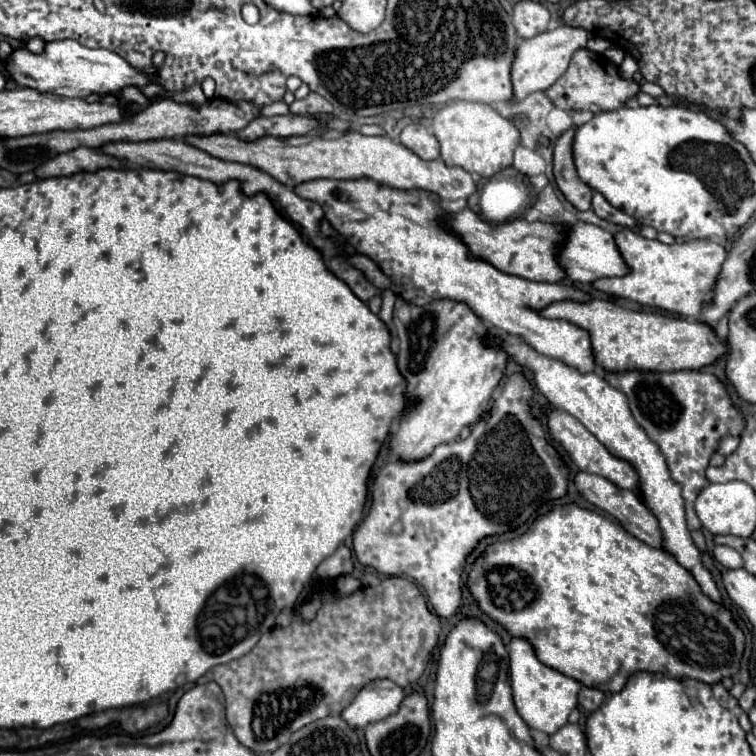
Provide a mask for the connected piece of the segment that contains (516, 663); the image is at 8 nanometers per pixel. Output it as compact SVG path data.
M513 637L507 649L509 649L511 689L513 689L513 699L515 699L515 707L519 715L531 729L553 735L557 729L561 729L567 723L569 713L577 707L577 693L581 685L575 679L543 665L535 657L531 643L521 637Z

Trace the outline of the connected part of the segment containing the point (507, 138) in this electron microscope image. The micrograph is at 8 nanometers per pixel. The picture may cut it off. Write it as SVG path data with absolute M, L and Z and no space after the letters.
M457 101L441 107L433 117L433 133L441 145L441 161L447 167L461 167L481 177L493 177L513 163L513 151L519 145L519 131L501 117L491 105Z

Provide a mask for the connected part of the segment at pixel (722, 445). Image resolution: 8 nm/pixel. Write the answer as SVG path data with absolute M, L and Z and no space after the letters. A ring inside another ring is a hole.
M725 435L725 437L721 437L721 441L719 441L719 453L721 455L731 455L735 449L737 449L737 445L739 445L739 437L733 437L733 435Z

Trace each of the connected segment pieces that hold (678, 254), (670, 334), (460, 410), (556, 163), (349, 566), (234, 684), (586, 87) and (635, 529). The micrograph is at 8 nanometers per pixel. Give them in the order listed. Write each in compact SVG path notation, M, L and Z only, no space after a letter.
M621 229L613 237L625 265L631 271L629 275L623 277L607 277L593 281L593 287L597 291L625 297L641 305L657 307L681 317L697 317L701 313L703 303L711 301L713 283L727 255L725 247L721 247L719 243L707 243L695 239L687 243L665 245L659 241L645 239L637 229Z
M591 299L585 303L579 301L555 301L547 305L545 309L539 311L541 317L547 319L565 319L581 329L585 329L591 337L591 349L593 349L593 359L595 365L601 367L603 371L609 373L621 373L621 371L655 371L655 373L665 373L665 371L683 371L683 369L701 369L721 355L725 355L725 343L719 343L715 331L699 321L691 319L677 319L661 313L643 313L643 311L627 311L611 301L603 299Z
M399 297L395 301L393 323L397 329L397 337L401 341L397 367L403 379L407 381L405 391L407 407L401 415L399 431L389 441L389 453L409 463L413 459L425 459L425 455L431 455L437 445L457 439L463 427L471 427L479 421L479 417L485 413L489 405L493 389L499 385L499 379L505 373L507 355L501 349L485 345L483 337L487 335L487 329L483 321L465 303L439 299L431 301L425 307L417 307Z
M569 129L563 133L555 143L555 159L553 159L553 173L557 187L565 195L565 199L579 211L587 211L591 207L591 189L585 185L573 165L573 135L575 131Z
M341 545L331 557L327 557L319 567L317 567L317 575L319 577L339 577L339 575L347 575L353 571L353 561L351 561L351 551Z
M387 577L387 579L383 579L377 587L363 587L363 589L357 589L353 595L347 595L347 597L341 597L341 599L325 601L325 603L321 605L321 609L317 611L315 619L311 619L311 621L303 621L303 619L297 615L289 627L275 627L275 629L267 631L267 633L261 637L261 641L253 647L253 651L249 651L247 655L243 655L241 659L231 661L231 663L213 667L213 669L205 675L205 679L207 679L207 681L215 681L215 683L223 689L225 699L227 699L227 703L225 703L227 721L229 721L229 725L231 725L231 729L233 729L237 741L239 741L241 745L249 747L253 753L261 755L261 753L271 753L271 751L275 751L277 747L285 745L285 743L289 741L291 733L299 731L301 727L305 727L305 725L309 725L309 723L313 723L313 721L317 721L317 719L323 719L323 717L327 717L327 715L339 715L339 713L345 709L345 705L349 705L349 703L355 699L357 691L361 691L361 687L369 685L369 683L375 681L375 679L391 679L393 683L397 683L397 685L401 685L401 687L407 687L407 685L415 683L415 681L423 675L423 671L425 671L425 667L427 667L427 661L429 661L431 655L433 655L433 649L435 649L435 645L437 645L437 641L439 641L439 633L441 633L441 623L439 623L439 619L437 619L435 613L429 613L427 603L425 603L425 597L421 595L419 587L417 587L413 581L405 579L405 577Z
M577 49L571 57L569 69L551 85L545 95L547 99L565 111L591 111L591 113L601 113L609 109L619 109L625 105L629 99L635 99L639 95L641 87L633 79L625 79L617 65L611 63L605 55L589 51L589 49Z
M579 471L573 479L577 491L589 501L593 503L595 507L607 511L609 515L613 515L631 535L635 535L637 539L641 539L643 543L651 545L651 547L661 547L661 531L657 527L657 519L653 517L653 513L643 505L643 499L635 493L635 491L627 491L627 489L621 489L617 487L615 483L611 483L609 479L601 477L601 475L593 475L593 473L585 473L585 471Z

